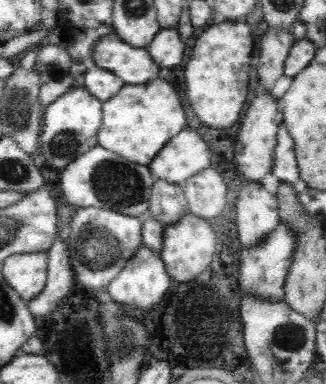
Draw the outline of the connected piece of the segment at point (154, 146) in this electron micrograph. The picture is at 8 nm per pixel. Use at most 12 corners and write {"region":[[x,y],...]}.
{"region":[[161,77],[102,102],[97,145],[148,166],[187,125]]}

